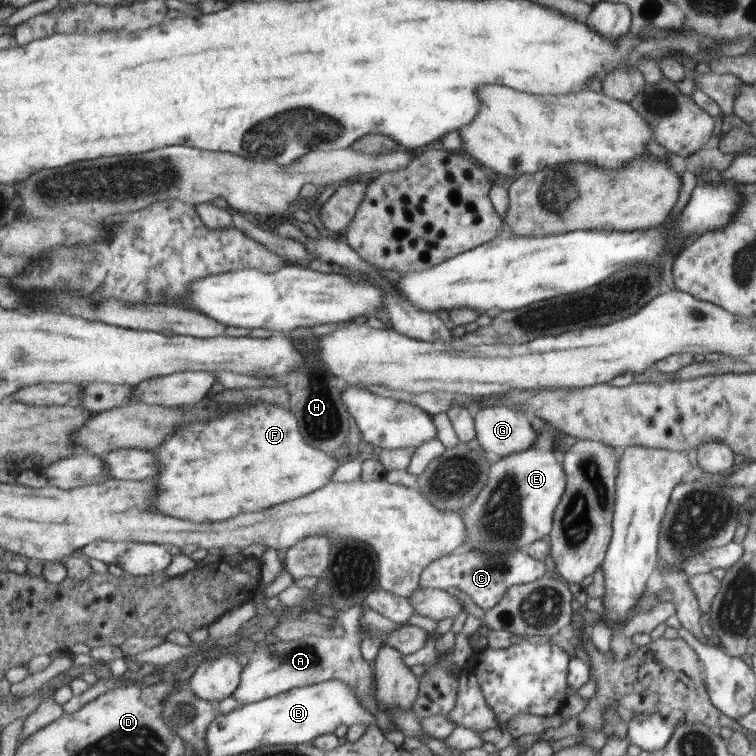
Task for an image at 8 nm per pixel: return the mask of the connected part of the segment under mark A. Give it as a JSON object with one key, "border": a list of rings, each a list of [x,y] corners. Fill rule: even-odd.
{"border":[[[351,606],[345,612],[339,612],[338,618],[341,623],[343,637],[318,637],[307,635],[294,641],[279,641],[278,639],[268,646],[259,644],[251,653],[249,662],[242,670],[242,683],[233,694],[235,700],[243,706],[253,704],[287,692],[294,688],[313,686],[329,680],[339,680],[355,690],[357,700],[363,708],[367,708],[372,715],[377,712],[376,686],[372,663],[362,657],[362,650],[359,644],[364,640],[359,630],[359,612],[362,606]]]}

